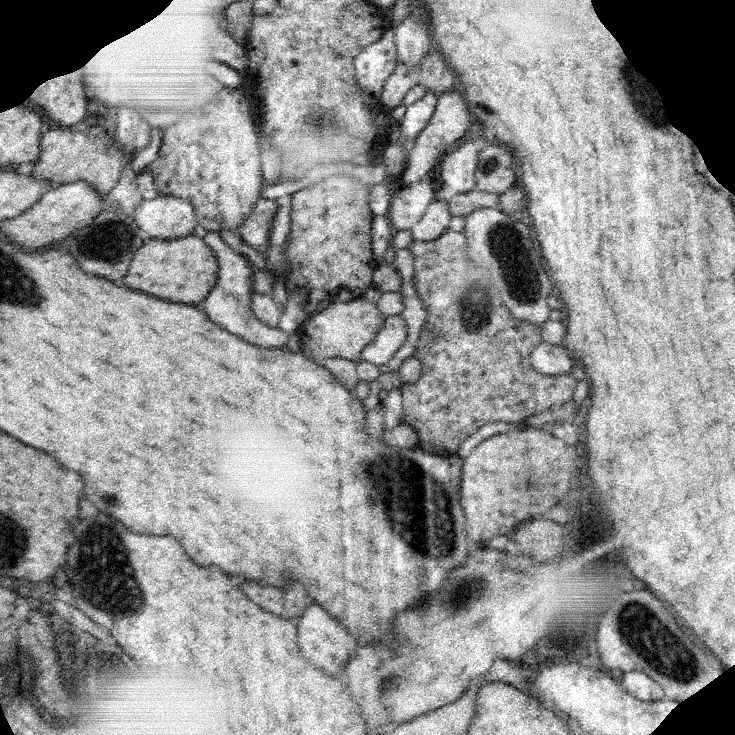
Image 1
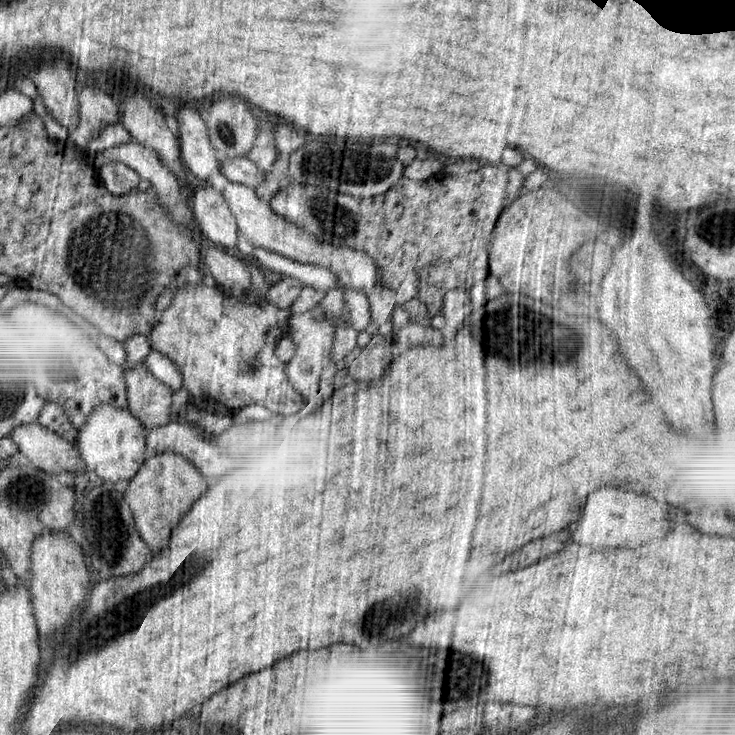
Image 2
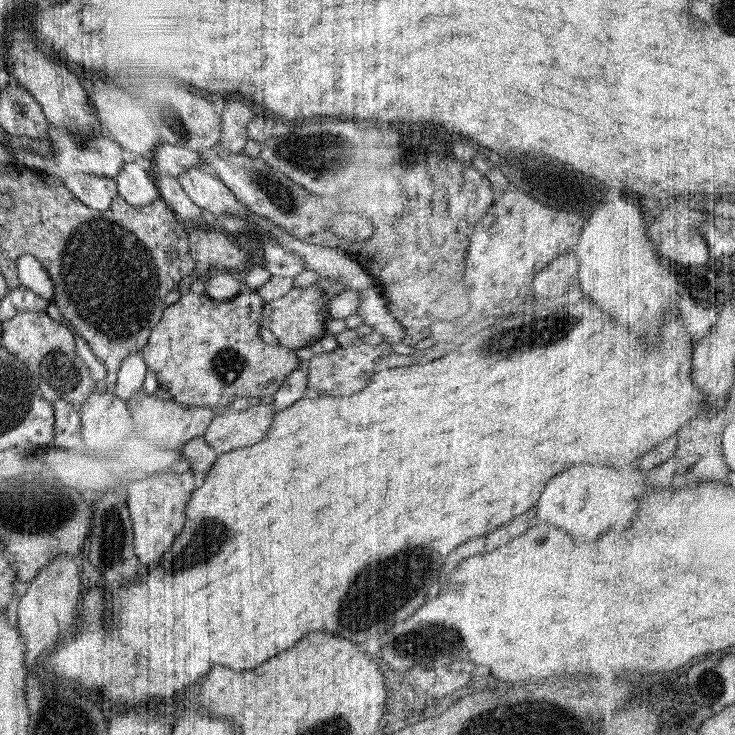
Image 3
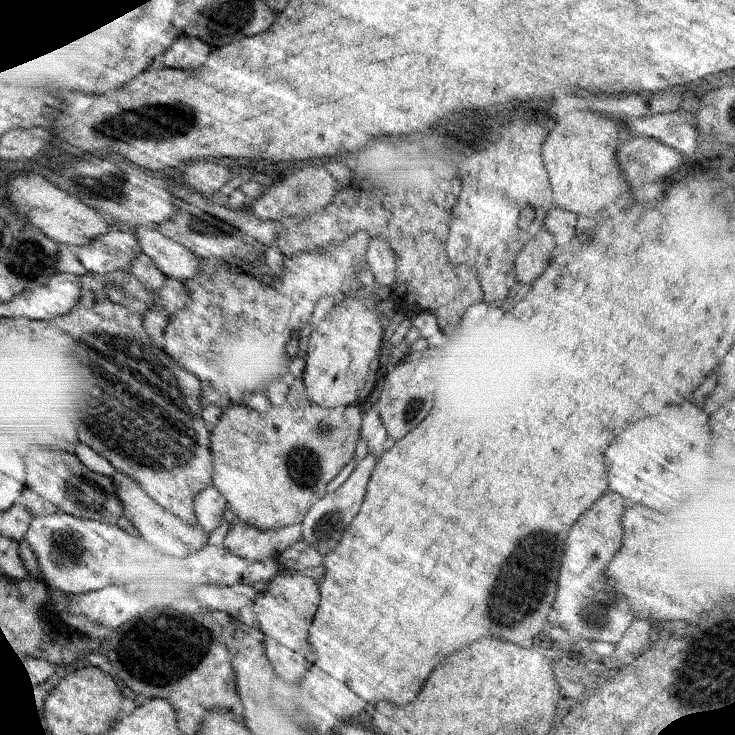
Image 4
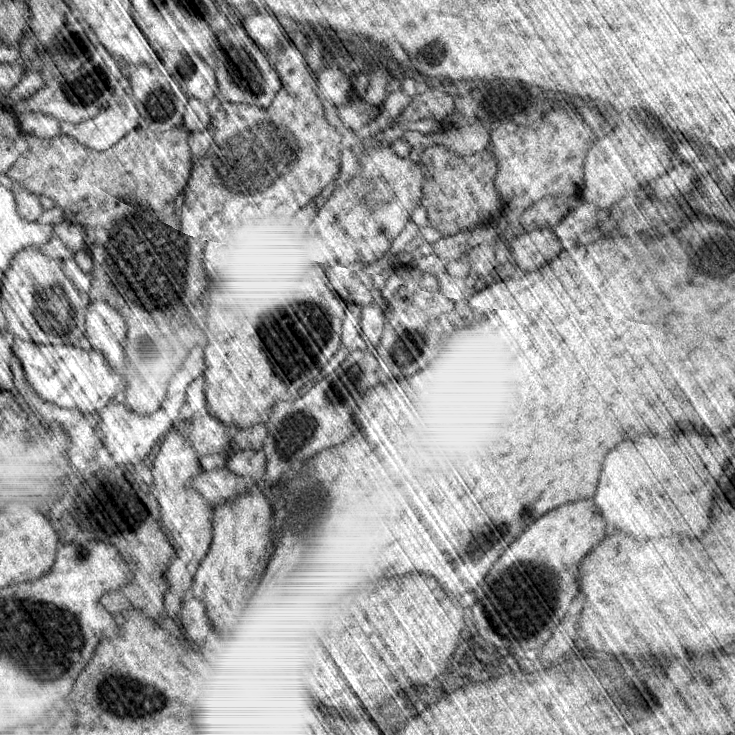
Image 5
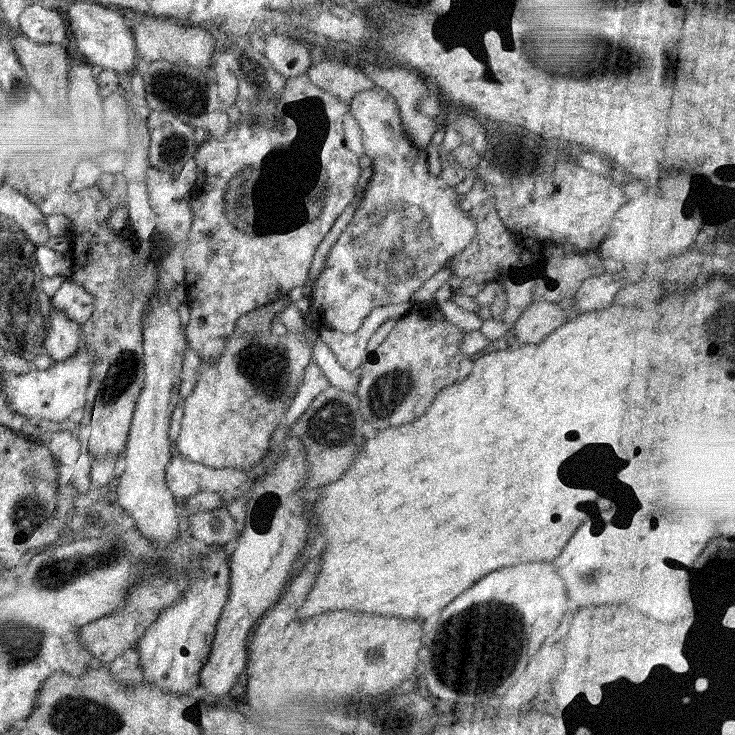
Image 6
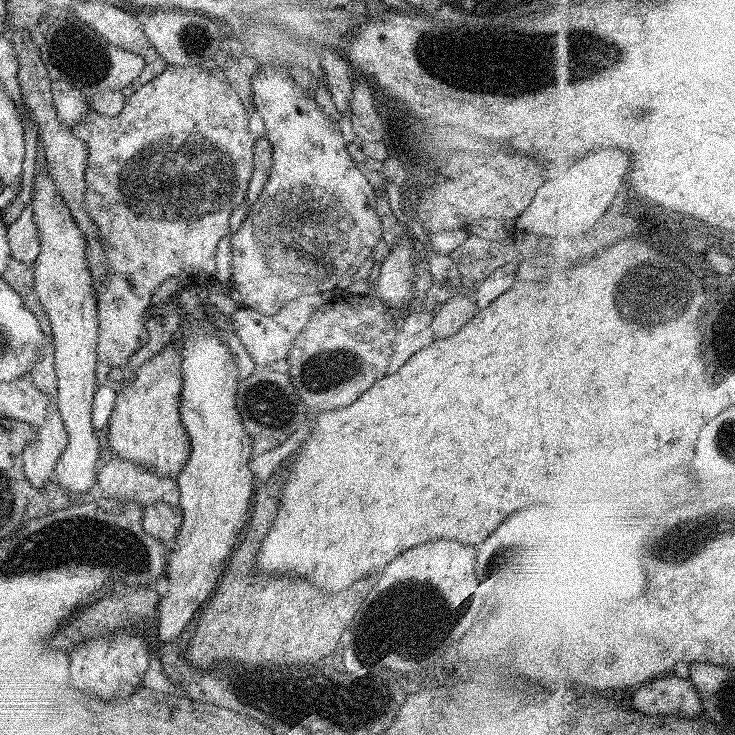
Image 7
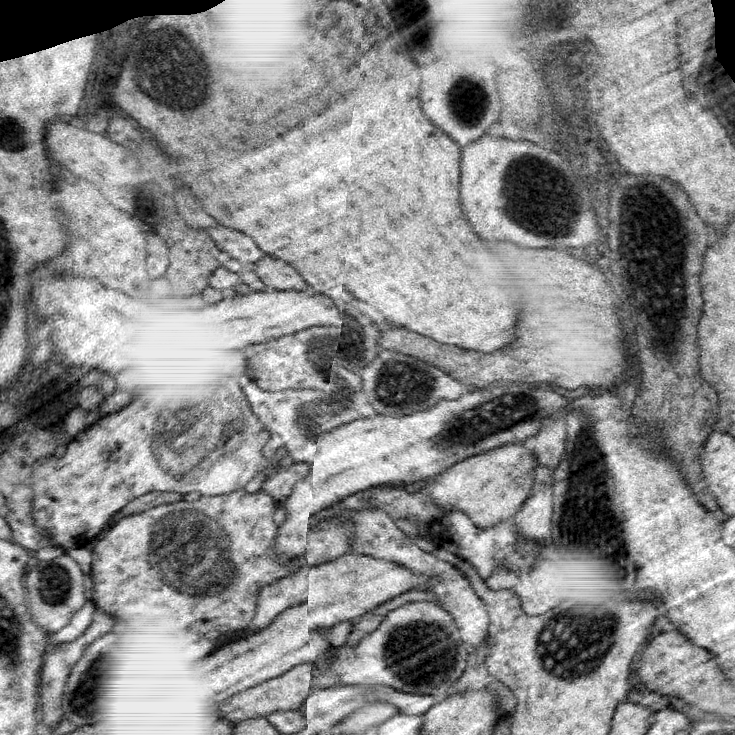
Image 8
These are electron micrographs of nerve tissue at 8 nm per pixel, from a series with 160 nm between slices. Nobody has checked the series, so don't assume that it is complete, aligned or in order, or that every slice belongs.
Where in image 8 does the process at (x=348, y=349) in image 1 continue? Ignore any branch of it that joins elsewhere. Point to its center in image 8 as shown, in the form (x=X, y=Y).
(x=182, y=434)

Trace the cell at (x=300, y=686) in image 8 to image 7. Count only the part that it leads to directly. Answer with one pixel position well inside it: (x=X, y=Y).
(x=5, y=144)

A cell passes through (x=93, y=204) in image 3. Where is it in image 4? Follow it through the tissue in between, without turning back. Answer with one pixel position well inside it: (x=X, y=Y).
(x=57, y=298)

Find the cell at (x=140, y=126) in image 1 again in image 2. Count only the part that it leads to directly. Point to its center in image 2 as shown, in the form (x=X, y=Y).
(x=48, y=452)

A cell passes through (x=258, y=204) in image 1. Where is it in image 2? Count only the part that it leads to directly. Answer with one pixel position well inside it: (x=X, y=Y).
(x=150, y=402)

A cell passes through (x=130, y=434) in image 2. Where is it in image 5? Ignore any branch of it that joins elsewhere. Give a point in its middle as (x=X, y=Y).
(x=105, y=330)

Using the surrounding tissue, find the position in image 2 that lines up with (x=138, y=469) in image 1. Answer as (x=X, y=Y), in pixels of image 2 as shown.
(x=344, y=593)

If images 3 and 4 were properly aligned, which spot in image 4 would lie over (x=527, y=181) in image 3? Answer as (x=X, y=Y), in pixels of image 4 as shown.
(x=480, y=152)

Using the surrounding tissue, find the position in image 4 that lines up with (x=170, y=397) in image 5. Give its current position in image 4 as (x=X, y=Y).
(x=205, y=541)

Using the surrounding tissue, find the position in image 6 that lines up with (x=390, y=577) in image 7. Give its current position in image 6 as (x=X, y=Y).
(x=467, y=591)

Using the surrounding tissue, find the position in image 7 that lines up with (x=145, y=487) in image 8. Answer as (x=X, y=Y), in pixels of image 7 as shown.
(x=272, y=162)

